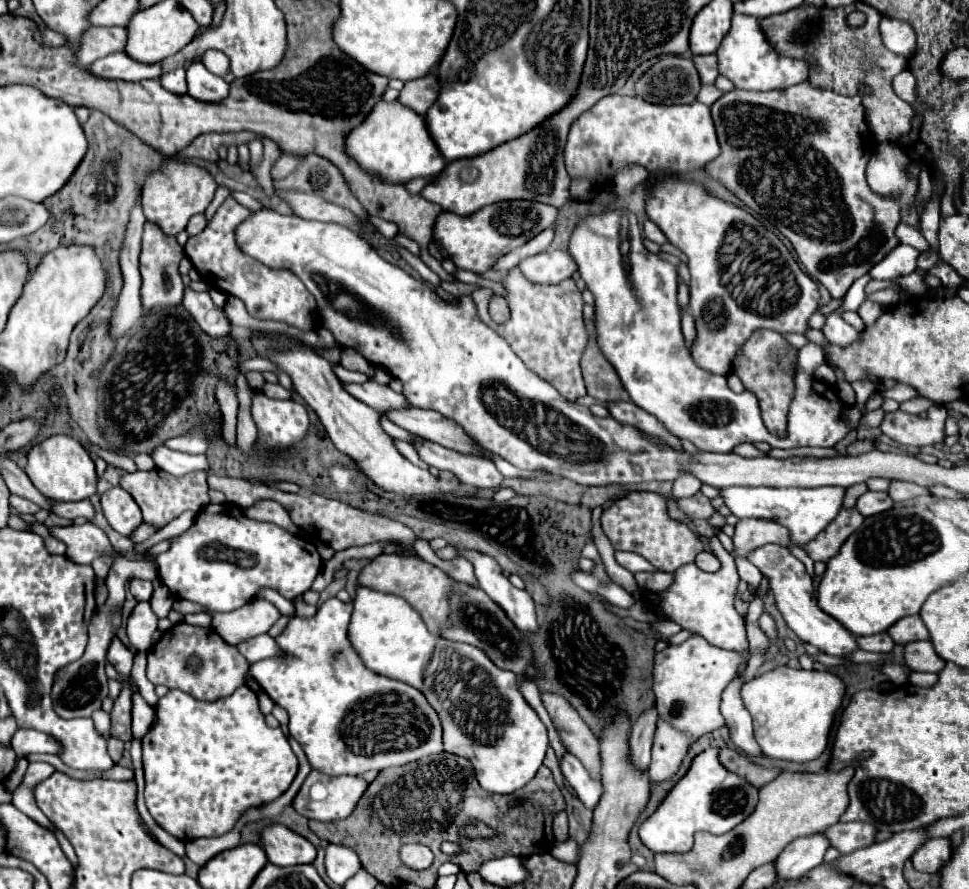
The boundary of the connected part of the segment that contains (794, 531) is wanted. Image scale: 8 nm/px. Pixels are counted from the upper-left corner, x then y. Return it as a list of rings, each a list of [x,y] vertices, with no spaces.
[[[727,487],[721,489],[721,497],[725,499],[725,505],[731,509],[733,515],[739,519],[763,519],[763,521],[775,521],[789,529],[789,551],[807,567],[809,575],[813,573],[813,561],[805,551],[805,545],[813,541],[841,511],[843,497],[847,489],[839,487],[815,487],[815,489],[799,489],[799,487],[787,487],[787,489],[771,489],[771,487]]]

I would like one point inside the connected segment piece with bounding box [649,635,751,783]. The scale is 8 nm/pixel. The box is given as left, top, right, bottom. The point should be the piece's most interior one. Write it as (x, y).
(688, 679)

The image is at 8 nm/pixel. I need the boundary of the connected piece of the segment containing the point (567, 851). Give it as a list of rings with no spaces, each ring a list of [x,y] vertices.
[[[567,839],[565,843],[557,843],[557,845],[551,849],[551,855],[575,865],[575,863],[579,861],[579,845],[577,845],[575,839]]]

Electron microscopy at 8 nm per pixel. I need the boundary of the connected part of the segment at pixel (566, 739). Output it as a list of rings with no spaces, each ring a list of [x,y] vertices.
[[[541,691],[541,701],[555,725],[563,747],[579,761],[583,761],[583,765],[587,765],[595,777],[601,777],[599,741],[579,717],[579,713],[575,713],[575,709],[571,709],[571,703],[567,703],[565,697],[559,697],[559,693]]]

